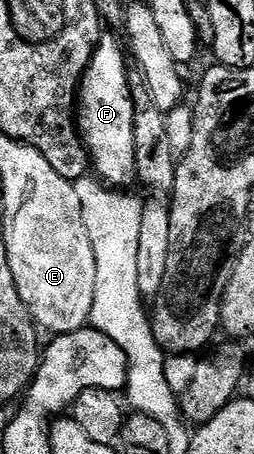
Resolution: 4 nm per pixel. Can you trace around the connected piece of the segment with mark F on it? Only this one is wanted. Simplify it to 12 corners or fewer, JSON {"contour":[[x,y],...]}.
{"contour":[[102,34],[75,126],[102,183],[128,188],[135,109],[127,53]]}

